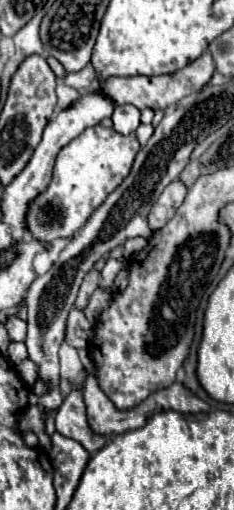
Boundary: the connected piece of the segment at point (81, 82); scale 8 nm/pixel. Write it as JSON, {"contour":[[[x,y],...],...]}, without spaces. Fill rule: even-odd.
{"contour":[[[88,64],[84,66],[80,72],[74,72],[74,74],[66,74],[64,78],[64,84],[66,86],[72,86],[76,90],[84,90],[88,86],[92,86],[92,82],[96,80],[96,72],[94,72],[94,66]]]}

